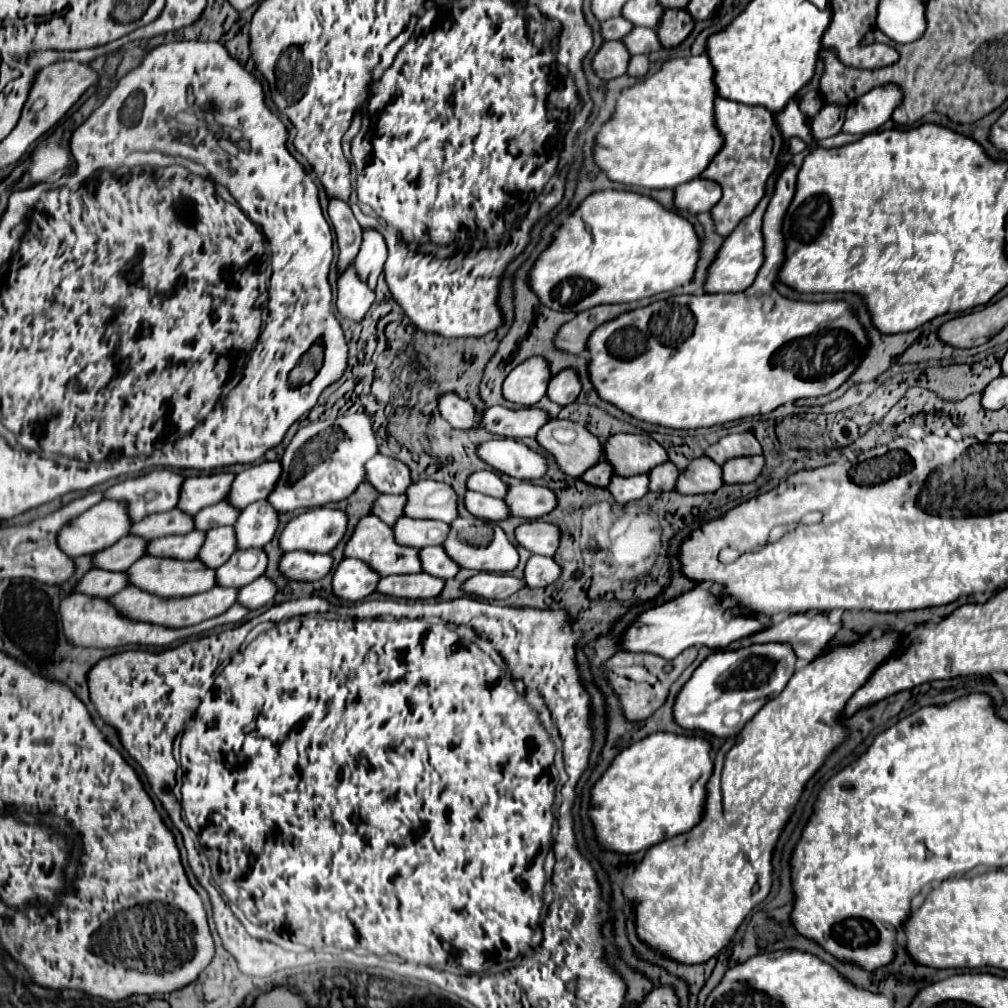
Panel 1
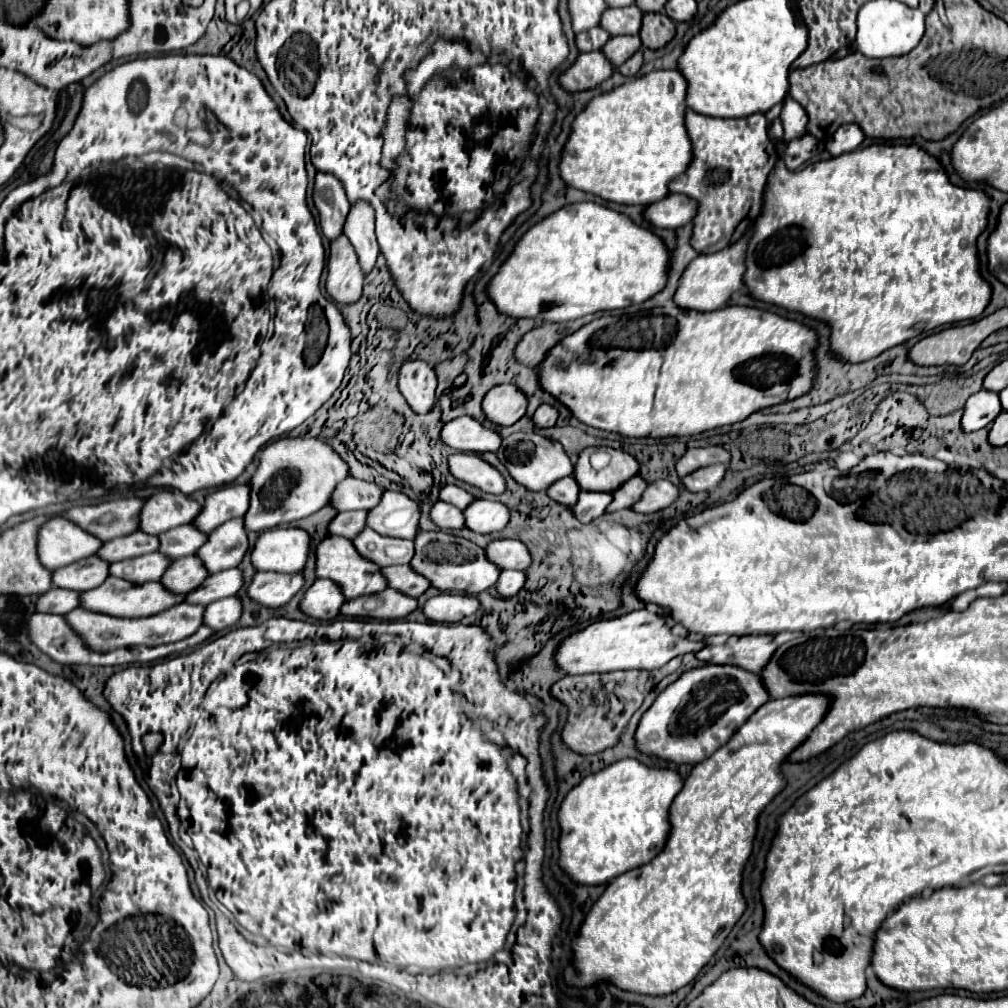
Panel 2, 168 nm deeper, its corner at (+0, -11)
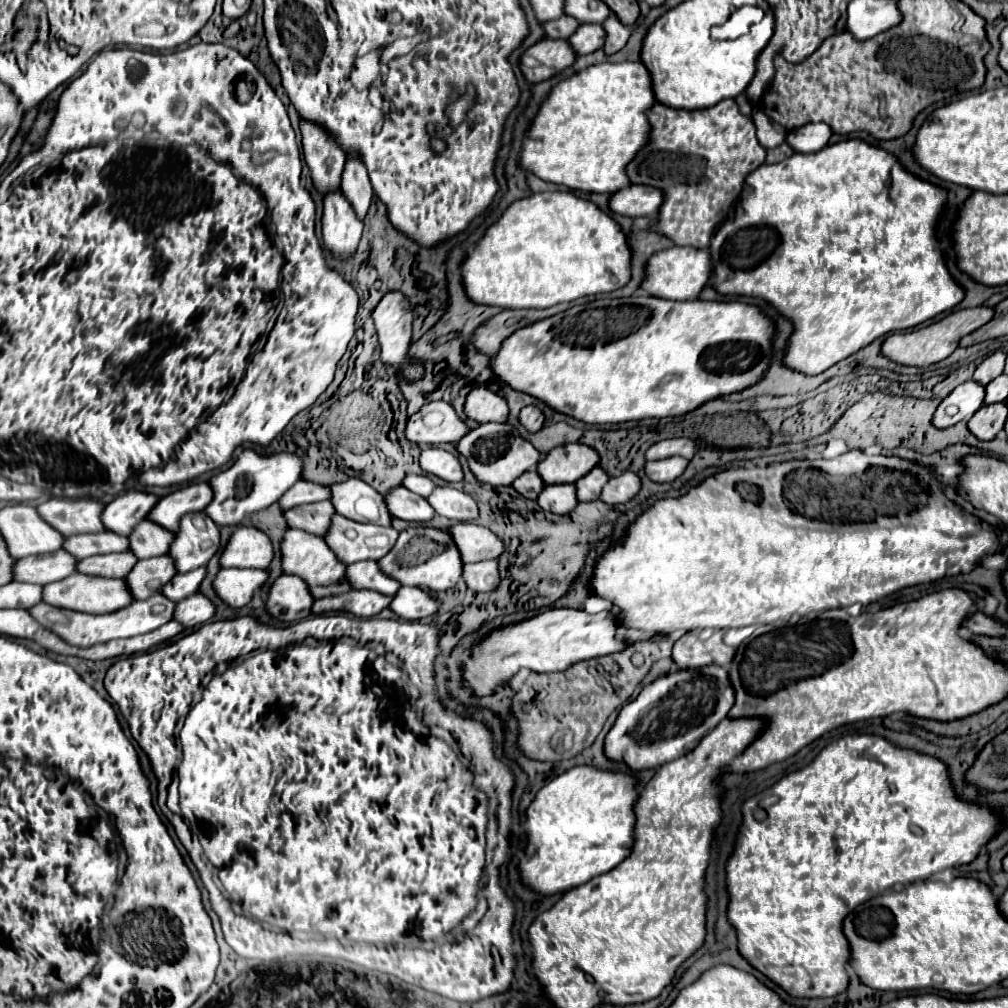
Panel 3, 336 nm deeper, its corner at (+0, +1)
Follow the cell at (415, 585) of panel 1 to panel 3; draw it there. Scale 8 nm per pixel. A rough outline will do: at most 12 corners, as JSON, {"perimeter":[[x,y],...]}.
{"perimeter":[[349,591],[317,599],[311,615],[347,611],[373,617],[391,597],[375,591]]}

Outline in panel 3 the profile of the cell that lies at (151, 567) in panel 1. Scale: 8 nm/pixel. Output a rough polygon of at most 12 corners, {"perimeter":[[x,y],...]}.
{"perimeter":[[75,573],[43,585],[41,601],[111,613],[133,599],[123,579]]}

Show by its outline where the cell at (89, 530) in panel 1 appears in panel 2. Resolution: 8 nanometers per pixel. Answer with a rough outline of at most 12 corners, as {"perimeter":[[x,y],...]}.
{"perimeter":[[65,517],[39,535],[39,559],[53,571],[91,557],[99,537]]}

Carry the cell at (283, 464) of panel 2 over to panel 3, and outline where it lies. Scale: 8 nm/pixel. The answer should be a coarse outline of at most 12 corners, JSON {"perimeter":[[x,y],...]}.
{"perimeter":[[245,449],[207,483],[219,527],[273,505],[301,481],[295,453]]}

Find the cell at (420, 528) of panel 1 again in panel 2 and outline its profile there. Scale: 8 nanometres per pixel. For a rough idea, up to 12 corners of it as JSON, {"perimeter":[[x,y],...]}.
{"perimeter":[[373,529],[355,537],[359,551],[383,567],[411,563],[415,541]]}

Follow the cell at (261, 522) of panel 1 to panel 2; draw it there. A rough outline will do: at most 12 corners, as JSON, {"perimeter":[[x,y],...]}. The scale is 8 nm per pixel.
{"perimeter":[[243,517],[223,523],[197,553],[209,573],[251,549]]}

